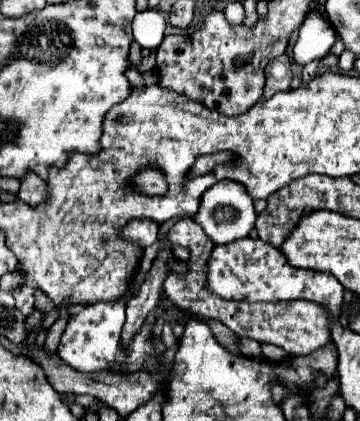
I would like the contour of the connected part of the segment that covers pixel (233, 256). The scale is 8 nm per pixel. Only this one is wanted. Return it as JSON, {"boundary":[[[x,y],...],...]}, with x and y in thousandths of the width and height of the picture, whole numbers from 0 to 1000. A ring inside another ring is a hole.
{"boundary":[[[669,565],[619,584],[597,584],[575,622],[575,694],[653,717],[781,717],[781,713],[864,713],[897,722],[936,751],[953,722],[953,679],[925,651],[819,637],[797,622],[775,589],[736,580],[719,565]]]}

